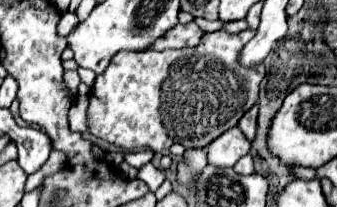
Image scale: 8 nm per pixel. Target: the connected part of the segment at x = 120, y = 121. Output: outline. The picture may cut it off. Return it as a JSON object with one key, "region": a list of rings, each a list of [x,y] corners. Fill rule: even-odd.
{"region":[[[225,30],[203,34],[199,46],[187,50],[145,50],[127,52],[121,50],[113,56],[111,64],[103,74],[99,74],[91,86],[89,94],[89,130],[91,134],[123,148],[147,146],[155,152],[169,150],[171,144],[179,142],[185,148],[203,148],[229,128],[237,126],[239,118],[257,102],[259,82],[265,76],[263,64],[245,68],[239,64],[239,50],[255,36],[255,30],[243,30],[239,34],[229,34]]]}

